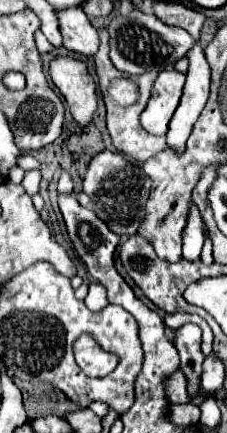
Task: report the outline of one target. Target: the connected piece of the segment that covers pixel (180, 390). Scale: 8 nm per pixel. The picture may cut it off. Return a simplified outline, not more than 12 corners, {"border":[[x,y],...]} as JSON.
{"border":[[180,370],[164,382],[166,400],[172,404],[194,402],[200,404],[204,390],[198,398],[190,400],[186,394],[186,378]]}

